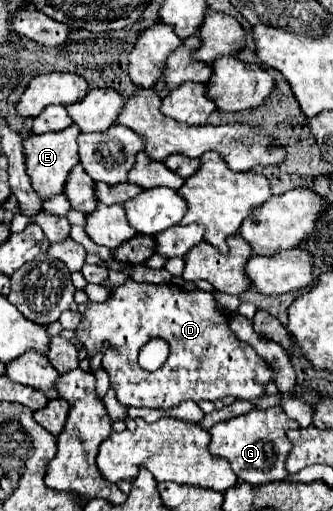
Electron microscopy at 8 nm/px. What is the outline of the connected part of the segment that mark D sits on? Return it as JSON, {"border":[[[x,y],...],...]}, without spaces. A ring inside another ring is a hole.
{"border":[[[128,280],[122,286],[112,288],[110,282],[102,282],[110,288],[110,298],[104,304],[88,302],[84,320],[76,328],[78,340],[86,346],[88,356],[102,352],[102,368],[110,376],[110,384],[116,388],[116,398],[124,406],[146,406],[146,408],[172,408],[182,400],[222,400],[226,396],[256,400],[264,394],[268,382],[274,380],[276,370],[256,354],[252,346],[238,340],[230,330],[228,316],[216,308],[214,296],[204,290],[182,290],[172,283],[152,284]],[[150,338],[164,338],[170,344],[170,356],[166,364],[156,372],[146,372],[138,366],[138,348]],[[102,342],[110,342],[108,348],[102,348]]]}

